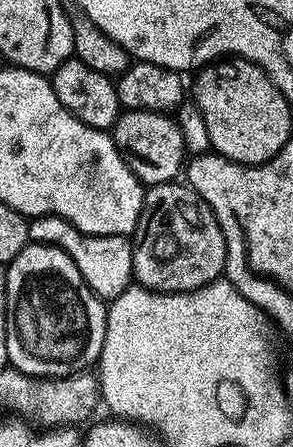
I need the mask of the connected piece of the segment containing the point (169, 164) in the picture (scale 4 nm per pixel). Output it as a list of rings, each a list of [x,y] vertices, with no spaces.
[[[124,110],[112,125],[111,136],[122,160],[145,187],[171,182],[186,162],[184,141],[175,117],[154,110]]]

